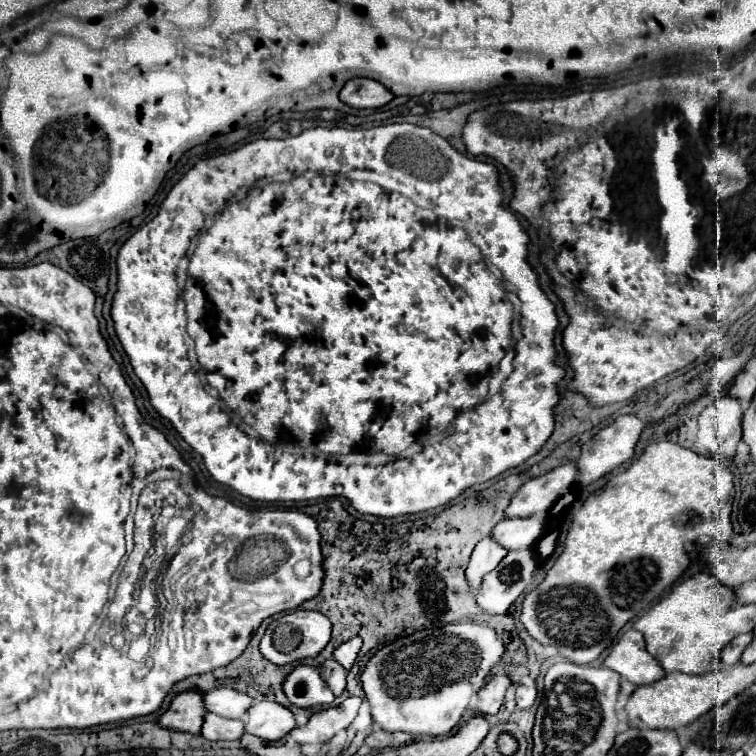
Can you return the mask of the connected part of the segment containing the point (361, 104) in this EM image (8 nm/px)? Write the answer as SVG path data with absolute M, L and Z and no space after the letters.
M350 79L340 91L340 101L354 109L376 109L392 99L394 95L374 79Z

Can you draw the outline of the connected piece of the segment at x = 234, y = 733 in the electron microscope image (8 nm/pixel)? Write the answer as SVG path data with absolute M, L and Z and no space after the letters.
M208 713L202 725L202 735L206 739L240 739L244 735L244 723L236 719L226 719L216 713Z

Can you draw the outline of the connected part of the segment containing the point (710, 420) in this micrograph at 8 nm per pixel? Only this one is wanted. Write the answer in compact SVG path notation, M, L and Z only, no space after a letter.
M732 395L720 397L716 403L706 407L698 419L698 435L696 435L696 447L708 453L718 453L724 457L734 457L736 445L742 439L742 407L740 401Z

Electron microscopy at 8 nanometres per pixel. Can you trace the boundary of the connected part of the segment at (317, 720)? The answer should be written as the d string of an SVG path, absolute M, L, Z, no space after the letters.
M348 697L338 707L328 707L310 717L310 721L304 727L296 727L290 733L290 739L300 745L310 743L326 743L330 741L338 731L346 729L354 717L358 715L358 709L362 705L362 697Z

